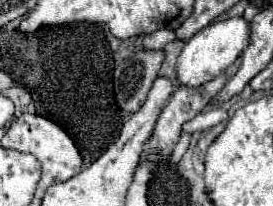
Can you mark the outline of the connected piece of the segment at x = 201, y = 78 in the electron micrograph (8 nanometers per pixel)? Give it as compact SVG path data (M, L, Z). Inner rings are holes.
M233 17L225 21L215 21L207 27L203 27L199 33L195 33L183 47L181 55L177 57L175 73L179 85L185 87L201 87L221 75L229 65L235 63L235 59L241 55L241 51L249 45L249 23L243 17Z

